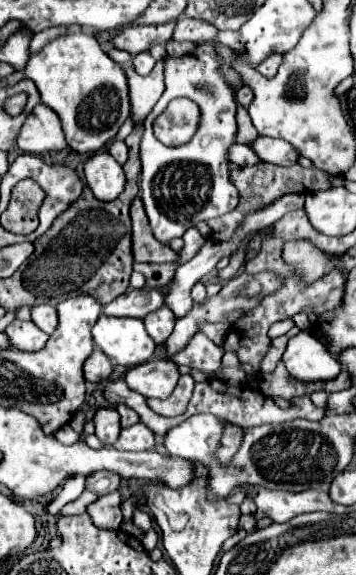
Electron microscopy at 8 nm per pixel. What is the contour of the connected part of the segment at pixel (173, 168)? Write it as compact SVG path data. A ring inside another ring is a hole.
M169 41L165 57L165 91L145 119L145 133L141 139L139 195L143 199L151 231L163 245L167 245L171 239L183 237L189 227L195 227L203 219L213 219L215 215L233 211L239 203L239 195L235 185L229 181L227 167L227 149L233 145L237 133L237 105L233 99L233 89L219 73L223 63L215 61L215 57L217 51L211 43ZM177 97L187 97L201 103L201 121L189 143L167 147L153 137L153 119L155 111L163 111L167 103Z

